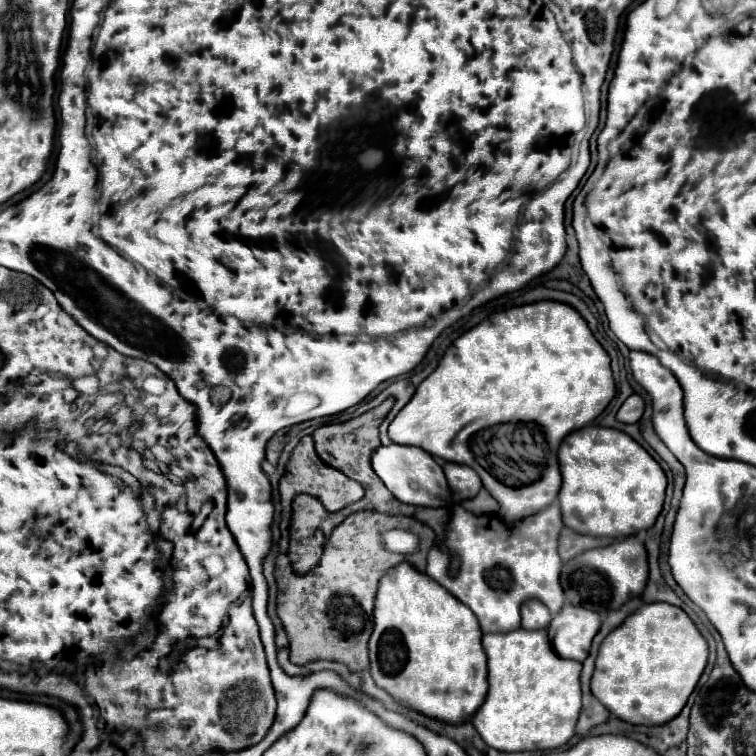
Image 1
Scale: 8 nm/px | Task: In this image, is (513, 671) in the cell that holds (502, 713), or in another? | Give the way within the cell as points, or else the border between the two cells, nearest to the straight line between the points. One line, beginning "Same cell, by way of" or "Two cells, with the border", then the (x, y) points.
Same cell, by way of (506, 713)

